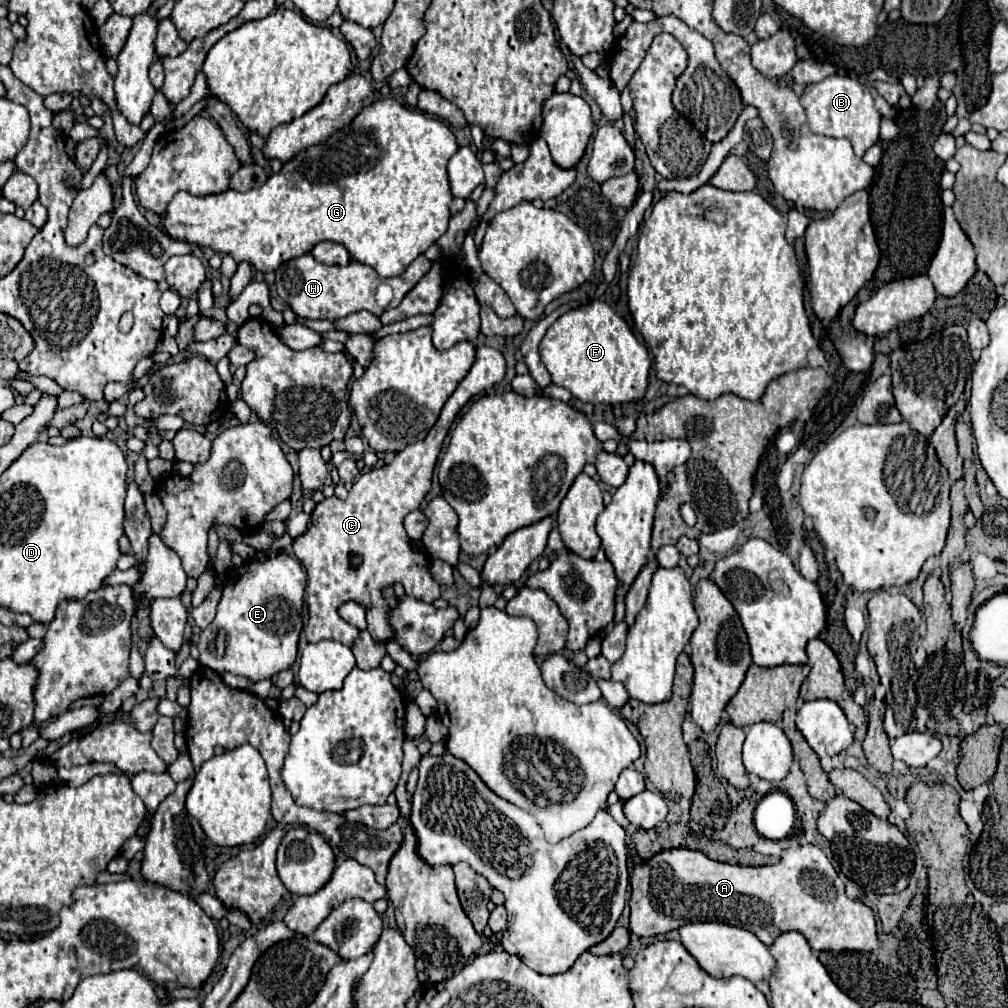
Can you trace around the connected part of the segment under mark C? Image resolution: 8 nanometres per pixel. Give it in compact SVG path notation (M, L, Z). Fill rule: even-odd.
M479 347L473 367L467 377L459 383L455 393L447 399L435 427L429 435L405 447L395 455L393 463L371 469L361 475L361 479L351 487L349 497L345 501L331 497L319 503L311 515L311 527L297 539L293 539L293 551L297 559L303 563L307 571L307 605L309 605L309 625L305 629L305 637L309 643L317 643L321 639L341 641L345 645L353 645L359 629L343 621L337 613L337 607L349 599L365 603L369 607L369 631L375 641L389 641L393 631L387 623L387 601L381 595L381 589L393 583L403 583L405 593L427 603L439 599L439 585L427 573L431 559L427 553L415 549L403 529L403 517L417 509L431 487L433 467L437 463L437 455L441 451L443 439L455 421L461 407L481 393L483 389L499 383L505 377L505 357L501 351L493 347ZM359 555L361 563L357 567L351 565L349 557Z

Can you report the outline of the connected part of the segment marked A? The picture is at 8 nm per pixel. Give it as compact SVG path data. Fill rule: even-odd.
M795 763L789 771L789 775L775 783L775 789L785 791L797 807L801 827L803 827L803 841L813 845L803 847L791 847L785 849L781 855L781 861L771 867L745 867L745 865L729 865L721 861L713 861L701 851L693 849L669 849L661 851L655 857L647 859L645 863L639 863L633 869L631 875L631 931L639 937L653 937L659 933L669 933L673 929L683 927L685 923L697 923L697 921L719 921L729 923L733 927L747 929L755 933L765 945L771 945L781 933L787 931L799 931L811 945L813 951L875 951L879 947L877 941L877 929L875 929L875 915L873 911L863 905L859 899L849 899L845 895L845 885L841 881L837 871L833 869L827 855L829 841L817 831L817 817L819 811L815 807L813 797L807 791L807 783L803 777L801 767ZM663 861L671 867L671 873L663 873Z

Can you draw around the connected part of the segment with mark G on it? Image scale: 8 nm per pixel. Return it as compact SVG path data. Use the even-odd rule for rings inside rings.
M377 99L371 105L363 107L363 111L349 125L345 125L341 131L335 131L327 141L323 141L319 145L313 145L313 147L309 147L305 151L299 151L293 159L285 161L283 167L281 167L281 171L279 173L273 173L265 181L265 185L261 189L251 189L247 193L239 193L239 191L229 189L229 191L217 193L217 195L207 195L207 197L195 197L195 195L189 195L185 191L177 193L173 197L173 201L169 203L169 207L167 207L167 213L161 217L163 219L163 227L167 229L167 235L173 237L173 239L183 239L183 241L195 243L199 247L211 247L213 251L227 253L237 263L247 261L249 265L253 265L261 273L275 271L281 263L289 261L293 257L299 257L299 255L309 253L321 241L335 241L335 243L343 243L349 249L349 253L351 253L351 257L355 261L373 267L379 273L379 277L385 277L385 279L387 277L395 277L395 275L401 275L407 269L407 265L417 255L425 253L447 231L447 223L449 223L449 217L451 217L449 215L449 205L451 205L451 199L453 199L451 189L449 189L449 179L447 179L447 161L449 161L449 157L457 149L459 147L457 147L455 135L439 119L425 117L425 113L421 113L421 111L411 111L411 109L403 107L395 99Z

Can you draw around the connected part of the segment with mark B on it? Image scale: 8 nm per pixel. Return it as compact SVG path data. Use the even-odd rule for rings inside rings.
M831 75L819 83L807 85L801 95L801 105L807 115L807 125L813 133L827 137L847 137L857 157L863 157L863 153L879 141L881 115L873 105L873 97L863 83L847 75Z

